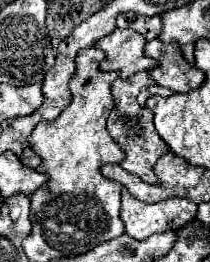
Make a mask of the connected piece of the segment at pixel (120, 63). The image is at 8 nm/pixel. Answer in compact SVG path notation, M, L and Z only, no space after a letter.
M115 29L111 35L105 35L95 43L97 49L105 53L105 59L101 61L103 71L121 71L121 77L131 77L143 69L155 69L157 63L153 63L149 57L145 57L143 47L147 39L133 31L133 29Z

